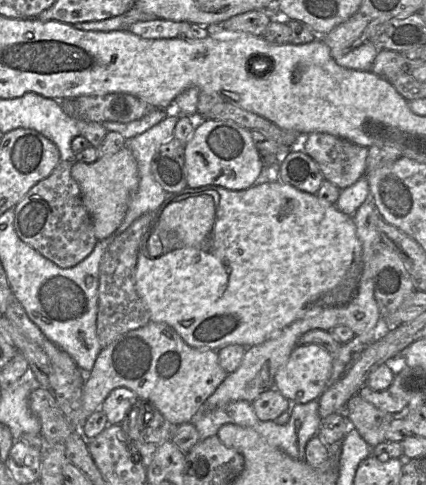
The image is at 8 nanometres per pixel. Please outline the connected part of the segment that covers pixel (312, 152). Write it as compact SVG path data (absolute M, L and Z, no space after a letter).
M312 132L302 140L302 149L317 163L324 179L341 190L367 173L368 148L324 132Z

